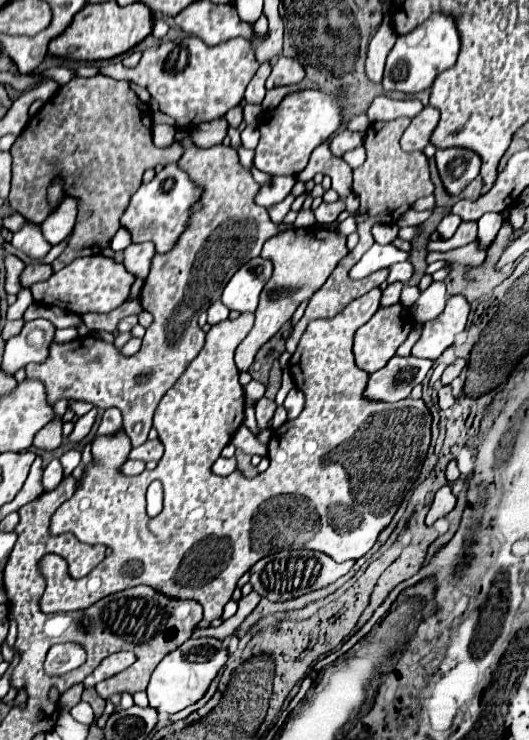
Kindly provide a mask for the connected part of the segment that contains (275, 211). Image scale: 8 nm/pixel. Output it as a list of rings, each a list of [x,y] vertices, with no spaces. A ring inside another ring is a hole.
[[[290,194],[290,196],[286,196],[282,202],[278,202],[278,204],[274,204],[272,208],[268,208],[268,214],[270,214],[270,218],[272,218],[272,222],[276,222],[276,224],[280,224],[282,220],[284,220],[284,216],[290,212],[290,206],[292,206],[292,202],[294,202],[294,196]]]

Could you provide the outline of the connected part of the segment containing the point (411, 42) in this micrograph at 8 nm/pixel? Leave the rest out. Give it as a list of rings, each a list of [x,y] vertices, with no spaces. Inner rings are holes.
[[[442,14],[430,16],[430,20],[420,24],[410,34],[398,36],[386,60],[386,70],[384,70],[384,80],[382,80],[384,90],[400,90],[406,94],[416,94],[430,88],[434,78],[442,70],[448,70],[454,66],[458,58],[458,50],[460,50],[460,36],[458,36],[454,18],[442,16]]]

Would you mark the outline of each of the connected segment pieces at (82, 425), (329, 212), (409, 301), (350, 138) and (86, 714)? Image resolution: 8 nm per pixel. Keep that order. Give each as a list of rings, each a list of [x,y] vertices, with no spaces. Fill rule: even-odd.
[[[92,408],[88,414],[84,414],[82,418],[78,418],[78,422],[74,424],[74,432],[68,436],[68,440],[74,442],[74,444],[80,442],[80,440],[84,440],[88,436],[88,432],[92,430],[94,420],[96,420],[96,408]]]
[[[338,200],[338,202],[334,202],[334,204],[326,204],[326,202],[322,202],[320,208],[314,210],[314,214],[316,214],[316,222],[318,222],[318,224],[332,224],[332,222],[340,216],[340,212],[344,212],[344,210],[346,210],[344,200]]]
[[[405,285],[401,292],[400,303],[406,307],[410,308],[420,296],[420,291],[417,286]]]
[[[340,130],[334,134],[330,150],[334,156],[342,156],[346,150],[352,150],[356,146],[360,146],[364,140],[364,134],[360,132],[350,132],[350,130]]]
[[[78,702],[78,704],[70,710],[70,714],[72,714],[72,718],[74,718],[76,722],[80,722],[80,724],[92,724],[92,720],[94,720],[94,712],[92,712],[90,704],[86,704],[86,702]]]

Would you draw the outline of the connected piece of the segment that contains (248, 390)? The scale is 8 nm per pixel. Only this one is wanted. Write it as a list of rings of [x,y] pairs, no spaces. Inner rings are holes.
[[[251,381],[244,387],[244,394],[246,397],[259,400],[265,394],[266,386],[257,381]]]

